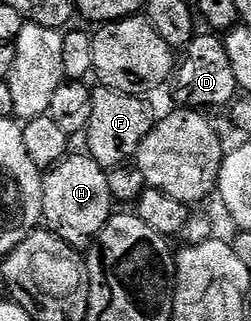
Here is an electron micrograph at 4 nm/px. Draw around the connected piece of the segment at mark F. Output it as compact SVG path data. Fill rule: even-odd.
M103 85L97 86L92 92L90 101L90 121L86 138L88 138L87 154L91 155L98 165L105 169L123 167L129 161L135 160L138 145L150 133L154 122L152 107L147 98L138 95L127 95Z

